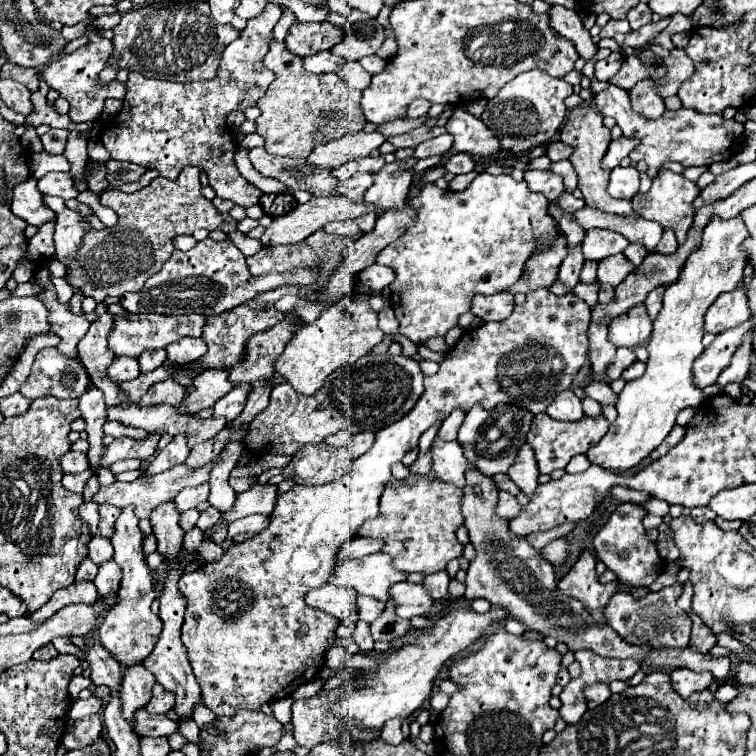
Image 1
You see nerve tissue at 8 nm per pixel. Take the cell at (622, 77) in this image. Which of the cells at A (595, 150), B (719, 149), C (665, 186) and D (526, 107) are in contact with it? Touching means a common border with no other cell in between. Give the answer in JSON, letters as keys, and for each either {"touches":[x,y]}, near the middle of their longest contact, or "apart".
{"A":"apart","B":{"touches":[619,87]},"C":"apart","D":"apart"}

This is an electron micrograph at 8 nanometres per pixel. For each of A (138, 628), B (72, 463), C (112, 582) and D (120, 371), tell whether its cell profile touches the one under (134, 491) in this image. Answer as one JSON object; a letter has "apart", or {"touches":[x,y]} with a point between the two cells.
{"A":{"touches":[132,512]},"B":"apart","C":"apart","D":"apart"}

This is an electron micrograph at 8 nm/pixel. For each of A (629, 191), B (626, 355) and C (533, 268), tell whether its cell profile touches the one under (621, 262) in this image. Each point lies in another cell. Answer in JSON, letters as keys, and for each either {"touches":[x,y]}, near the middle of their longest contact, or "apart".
{"A":"apart","B":"apart","C":"apart"}

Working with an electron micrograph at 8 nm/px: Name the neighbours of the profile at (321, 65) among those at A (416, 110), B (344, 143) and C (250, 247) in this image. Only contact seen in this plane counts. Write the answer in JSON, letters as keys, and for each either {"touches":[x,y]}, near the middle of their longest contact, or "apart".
{"A":"apart","B":"apart","C":"apart"}

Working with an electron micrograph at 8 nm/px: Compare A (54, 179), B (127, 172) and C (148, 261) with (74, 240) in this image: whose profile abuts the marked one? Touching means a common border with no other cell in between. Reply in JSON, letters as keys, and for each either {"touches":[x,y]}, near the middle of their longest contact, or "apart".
{"A":{"touches":[55,196]},"B":"apart","C":{"touches":[79,247]}}

